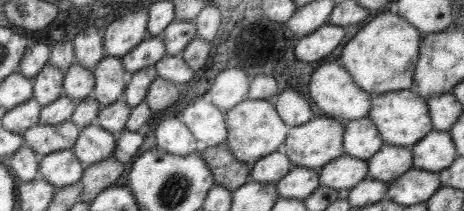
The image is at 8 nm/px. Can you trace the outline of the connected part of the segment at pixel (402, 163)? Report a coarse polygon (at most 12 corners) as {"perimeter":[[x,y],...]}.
{"perimeter":[[384,143],[368,176],[389,184],[413,168],[411,148]]}

